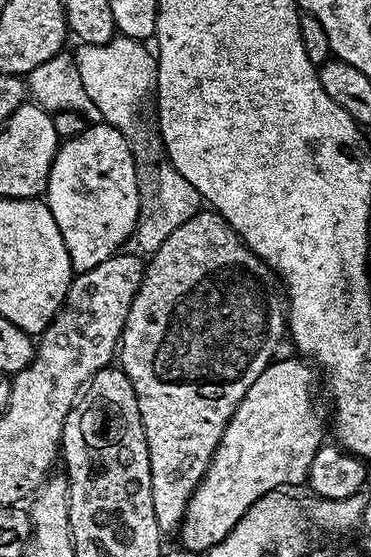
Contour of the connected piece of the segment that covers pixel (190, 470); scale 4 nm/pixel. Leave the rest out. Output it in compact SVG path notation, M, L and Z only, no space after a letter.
M201 209L197 211L186 225L178 225L166 241L147 260L144 268L144 276L138 285L138 293L134 293L134 301L130 305L130 313L126 317L124 331L120 335L118 344L118 367L124 371L133 385L134 396L138 401L138 412L141 414L142 429L145 430L146 445L149 447L150 457L150 489L154 497L154 517L158 517L158 529L161 536L168 537L168 534L179 532L180 522L186 513L186 505L194 493L194 489L202 481L206 469L212 464L214 453L222 441L222 433L234 417L234 409L246 397L246 389L258 381L258 373L266 369L269 363L273 362L276 350L280 342L286 339L286 299L278 286L277 276L272 268L267 267L249 247L244 240L233 231L232 226L223 219L217 211Z

